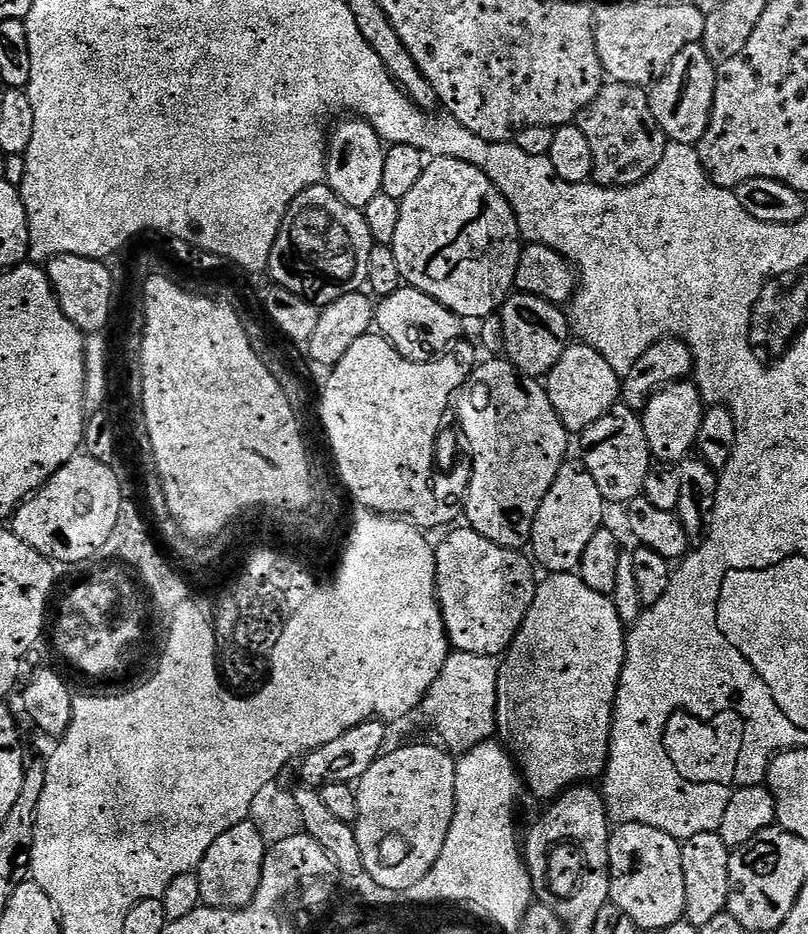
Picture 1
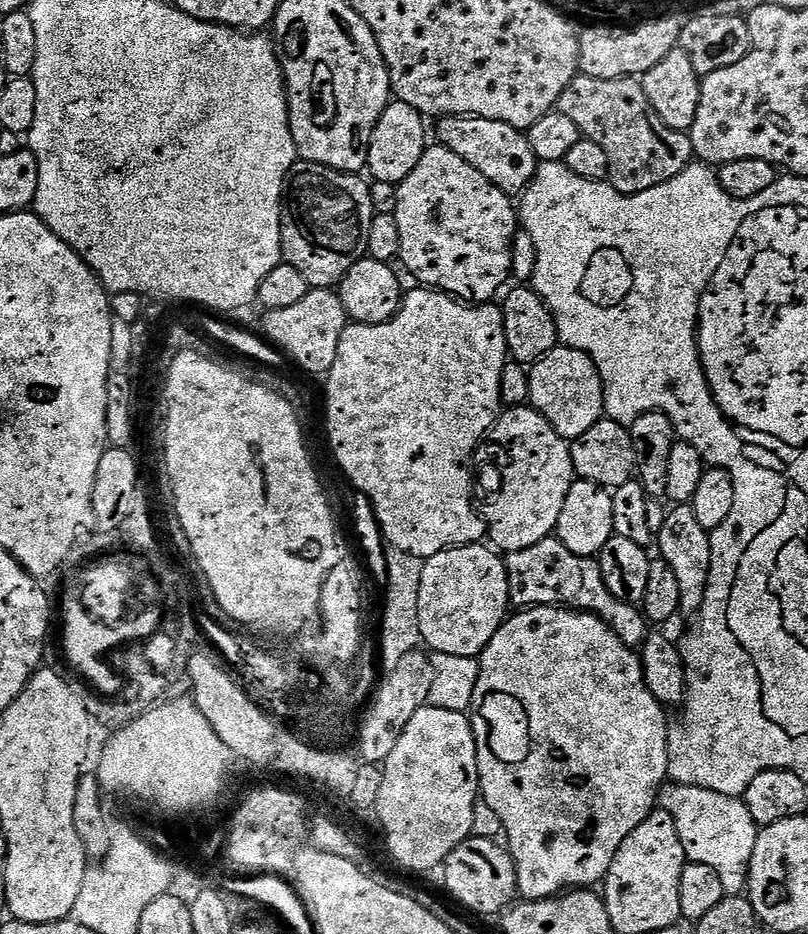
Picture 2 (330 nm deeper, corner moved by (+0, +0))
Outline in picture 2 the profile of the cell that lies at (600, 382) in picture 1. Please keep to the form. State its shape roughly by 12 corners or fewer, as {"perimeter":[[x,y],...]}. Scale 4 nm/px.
{"perimeter":[[557,346],[531,365],[531,407],[571,442],[604,416],[586,354]]}

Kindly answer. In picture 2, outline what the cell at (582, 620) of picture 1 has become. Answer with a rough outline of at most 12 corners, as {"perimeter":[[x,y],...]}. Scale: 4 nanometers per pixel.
{"perimeter":[[590,612],[478,661],[480,795],[524,898],[599,885],[669,713]]}

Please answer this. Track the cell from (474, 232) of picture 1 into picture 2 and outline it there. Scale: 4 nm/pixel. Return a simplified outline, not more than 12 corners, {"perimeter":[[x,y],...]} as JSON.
{"perimeter":[[439,146],[398,186],[399,263],[479,306],[517,205]]}

